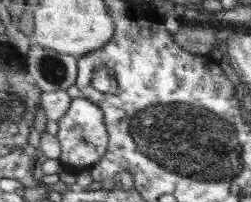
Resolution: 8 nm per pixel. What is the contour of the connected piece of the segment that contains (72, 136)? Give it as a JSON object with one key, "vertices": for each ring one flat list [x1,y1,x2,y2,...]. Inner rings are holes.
{"vertices":[[84,97,71,99,68,110,57,124,56,136,60,143,61,154,58,159,62,164,61,170,82,172,92,169,94,163,102,160,108,148,109,138,102,109,96,106,96,103]]}

